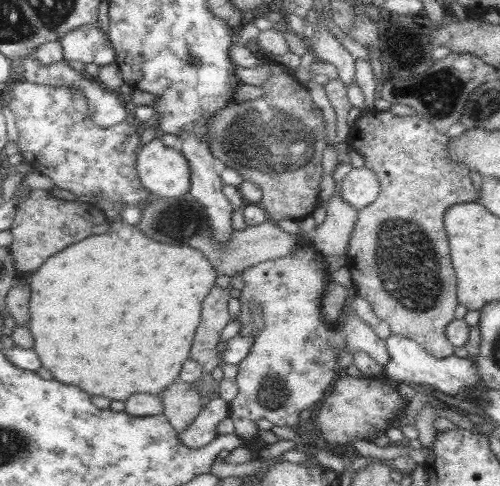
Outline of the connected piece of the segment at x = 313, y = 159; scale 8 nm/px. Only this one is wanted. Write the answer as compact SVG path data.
M262 58L259 61L259 64L262 62L269 62L269 78L259 85L260 89L264 91L264 95L257 99L246 100L242 103L238 104L230 104L229 107L224 108L220 112L216 112L213 119L213 124L209 126L209 137L208 137L208 146L212 152L212 155L216 157L216 159L220 159L222 163L226 167L230 167L230 169L234 169L234 171L238 171L240 175L242 175L243 179L246 181L250 181L260 186L262 190L261 201L258 205L266 212L266 215L269 220L274 222L279 222L282 219L301 219L305 218L308 215L312 215L315 209L319 204L319 195L320 193L320 180L322 179L322 157L326 153L326 134L324 132L324 127L326 126L324 116L322 114L322 110L320 110L316 104L312 101L310 94L308 93L308 89L305 85L300 83L296 77L292 74L292 71L288 71L282 64L278 64L268 59Z

